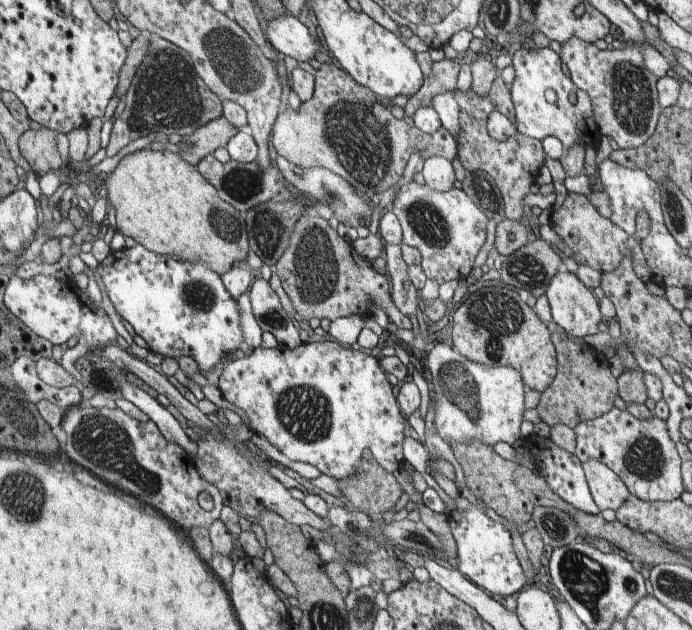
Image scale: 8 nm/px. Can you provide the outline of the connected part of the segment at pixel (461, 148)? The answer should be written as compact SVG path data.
M500 77L494 79L491 89L485 95L479 95L474 89L461 91L456 88L453 97L457 100L460 116L457 141L457 158L469 171L486 171L490 173L504 203L504 215L508 219L519 220L523 215L524 196L530 193L530 186L536 183L540 167L544 165L545 153L542 141L535 138L520 136L518 144L503 144L505 137L493 130L492 124L499 114L510 127L515 126L514 105L510 86Z

